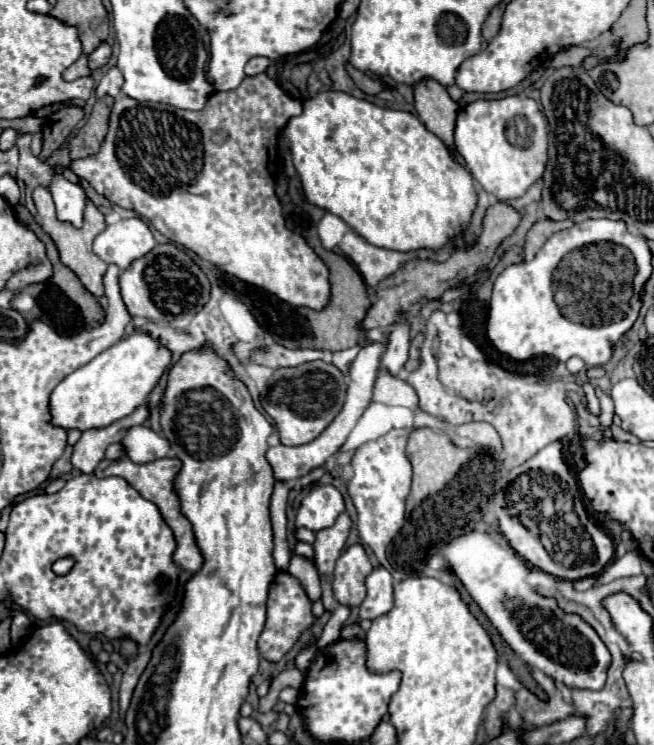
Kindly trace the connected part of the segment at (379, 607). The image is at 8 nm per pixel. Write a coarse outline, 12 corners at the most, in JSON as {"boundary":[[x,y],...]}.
{"boundary":[[377,566],[365,580],[357,620],[393,608],[393,576]]}

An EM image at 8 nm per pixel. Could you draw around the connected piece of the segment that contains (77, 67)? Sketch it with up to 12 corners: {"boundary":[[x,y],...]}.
{"boundary":[[71,64],[65,72],[65,80],[77,80],[91,70],[87,64]]}

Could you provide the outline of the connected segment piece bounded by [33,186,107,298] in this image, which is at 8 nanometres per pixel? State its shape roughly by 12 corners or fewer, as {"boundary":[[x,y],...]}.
{"boundary":[[49,188],[33,190],[43,230],[61,262],[95,298],[107,264],[91,252],[105,228],[87,200],[83,226],[57,220]]}

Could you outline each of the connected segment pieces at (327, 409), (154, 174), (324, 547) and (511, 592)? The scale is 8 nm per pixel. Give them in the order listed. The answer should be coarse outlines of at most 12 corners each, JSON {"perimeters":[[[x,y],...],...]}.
{"perimeters":[[[315,360],[277,368],[261,404],[281,442],[315,440],[347,382]],[[267,74],[197,110],[119,96],[71,170],[287,304],[327,266],[287,230]],[[343,512],[333,526],[315,534],[315,568],[321,602],[333,610],[331,572],[341,556],[351,520]],[[489,534],[443,556],[529,668],[601,690],[611,654]]]}

